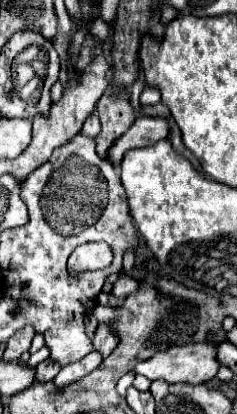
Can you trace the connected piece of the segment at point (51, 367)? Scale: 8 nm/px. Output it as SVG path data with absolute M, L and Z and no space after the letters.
M48 358L48 360L44 360L44 362L40 362L40 364L36 366L36 380L38 380L38 382L54 380L58 372L60 372L60 364L54 362L52 358Z

